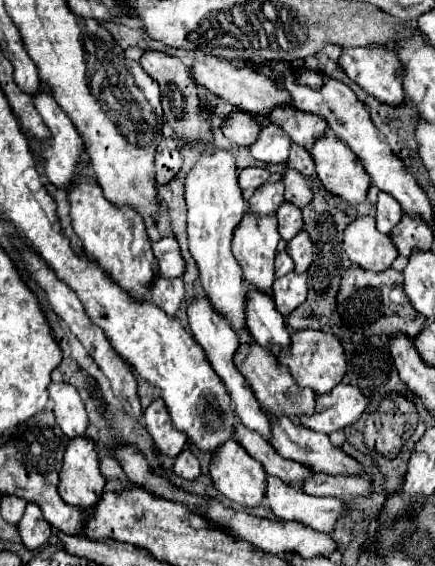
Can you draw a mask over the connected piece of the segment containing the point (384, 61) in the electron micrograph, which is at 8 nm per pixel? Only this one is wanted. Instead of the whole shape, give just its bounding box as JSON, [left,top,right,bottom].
[337,47,403,105]

